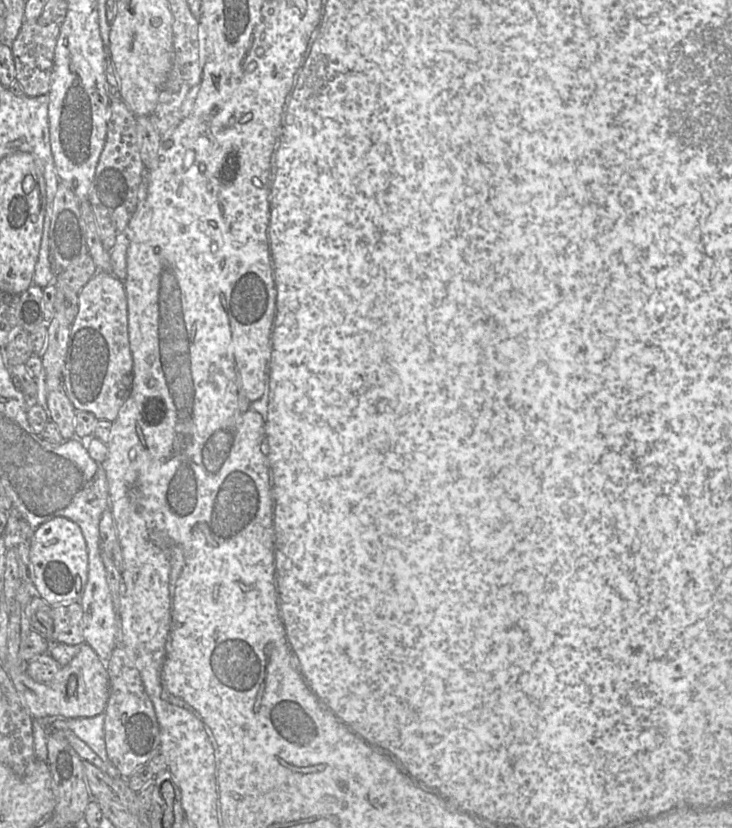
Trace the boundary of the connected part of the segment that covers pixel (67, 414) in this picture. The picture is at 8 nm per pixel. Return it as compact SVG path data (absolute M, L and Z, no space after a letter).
M60 386L58 390L46 389L46 404L47 404L47 411L49 414L49 418L51 421L53 421L57 425L58 430L63 440L65 441L72 438L76 438L75 437L75 415L76 415L76 411L81 411L81 410L76 410L74 408L73 404L71 403L71 401L69 400L69 398L67 397L64 391L63 386Z

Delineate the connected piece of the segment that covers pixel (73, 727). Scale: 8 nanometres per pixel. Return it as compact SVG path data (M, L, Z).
M105 712L92 718L66 719L70 731L84 741L106 765L112 765L105 744Z

